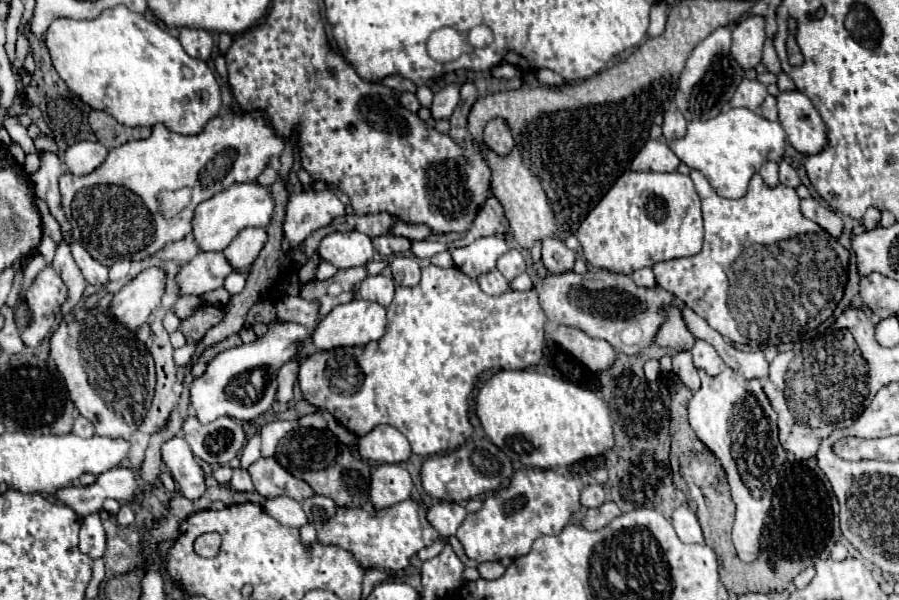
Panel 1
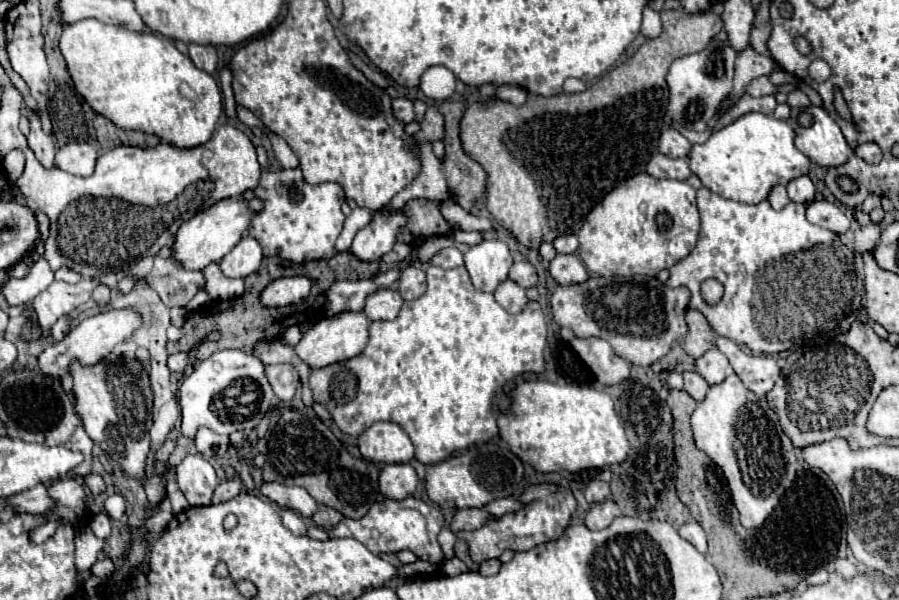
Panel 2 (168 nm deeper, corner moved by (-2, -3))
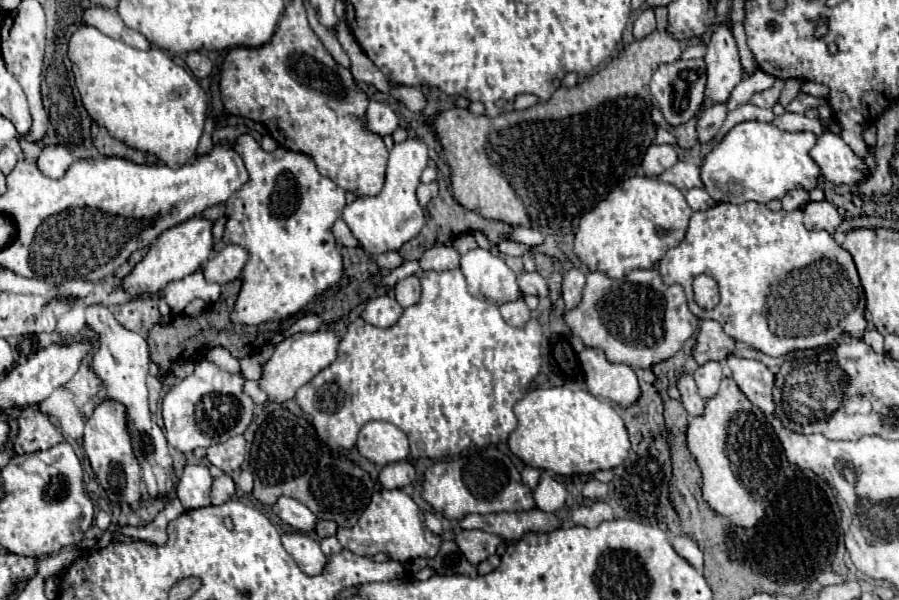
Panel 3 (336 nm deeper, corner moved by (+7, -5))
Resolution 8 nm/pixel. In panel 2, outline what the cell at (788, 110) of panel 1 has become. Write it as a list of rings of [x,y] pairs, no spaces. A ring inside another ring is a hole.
[[[809,106],[805,112],[813,116],[811,126],[801,126],[797,122],[797,116],[801,114],[801,108],[791,110],[789,124],[797,132],[795,146],[811,158],[811,162],[823,166],[823,168],[837,168],[845,164],[853,156],[853,148],[849,148],[841,128],[837,122],[817,106]]]

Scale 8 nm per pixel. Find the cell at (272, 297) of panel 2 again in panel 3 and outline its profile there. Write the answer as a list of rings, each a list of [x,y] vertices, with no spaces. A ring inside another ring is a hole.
[[[240,136],[234,144],[250,174],[248,184],[226,202],[228,222],[224,244],[248,248],[250,258],[242,272],[242,290],[232,322],[262,324],[300,312],[314,296],[342,278],[342,252],[332,236],[332,224],[342,218],[346,192],[316,170],[316,164],[292,150],[264,152],[252,136]],[[274,274],[277,279],[269,279]]]

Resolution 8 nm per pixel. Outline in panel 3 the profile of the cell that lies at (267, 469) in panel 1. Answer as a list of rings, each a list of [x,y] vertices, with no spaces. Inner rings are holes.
[[[280,496],[272,510],[278,514],[282,522],[300,532],[310,532],[312,524],[316,524],[316,516],[310,512],[310,508],[288,496]]]

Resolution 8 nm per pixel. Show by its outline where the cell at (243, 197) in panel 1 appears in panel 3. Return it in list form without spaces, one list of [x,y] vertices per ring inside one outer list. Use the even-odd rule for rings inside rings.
[[[194,216],[192,220],[186,220],[184,224],[178,224],[168,232],[162,232],[160,240],[156,240],[156,244],[150,246],[144,260],[136,264],[136,268],[124,278],[124,288],[132,292],[156,292],[166,288],[168,282],[180,280],[186,274],[198,270],[214,254],[212,226],[214,224],[204,216]]]

